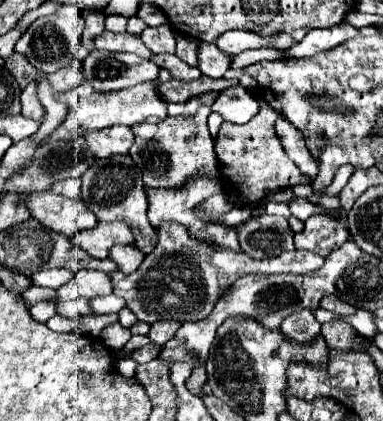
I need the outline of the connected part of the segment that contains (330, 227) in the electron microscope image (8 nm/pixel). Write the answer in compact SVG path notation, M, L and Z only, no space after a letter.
M314 214L304 222L304 230L294 234L294 246L298 250L310 250L314 254L328 256L332 250L338 250L348 238L348 228L340 218Z

